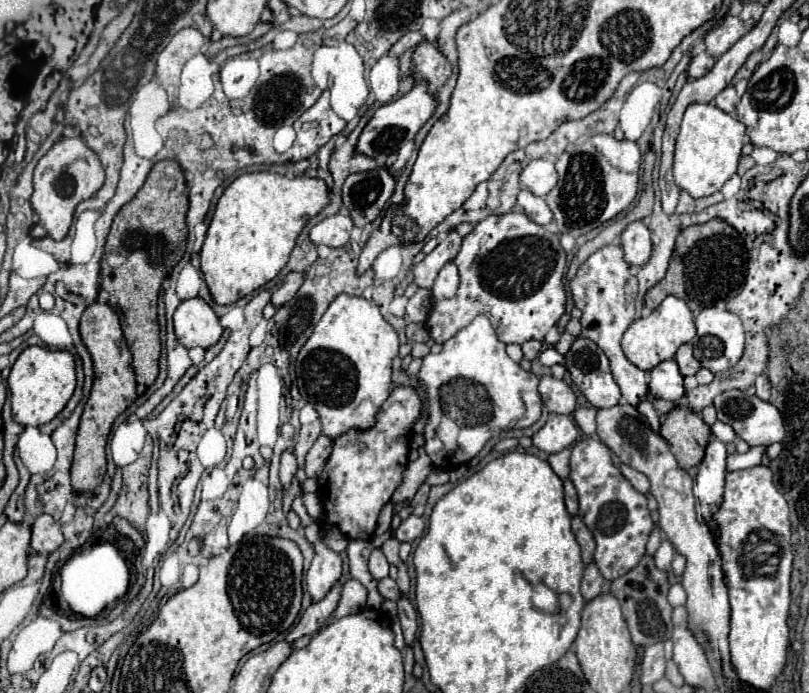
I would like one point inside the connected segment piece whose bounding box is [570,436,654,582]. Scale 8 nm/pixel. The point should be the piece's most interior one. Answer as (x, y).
(619, 518)

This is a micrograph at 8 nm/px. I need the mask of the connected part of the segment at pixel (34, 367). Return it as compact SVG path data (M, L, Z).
M28 346L14 362L8 388L12 394L12 416L22 426L42 426L54 420L76 388L76 362L68 350Z

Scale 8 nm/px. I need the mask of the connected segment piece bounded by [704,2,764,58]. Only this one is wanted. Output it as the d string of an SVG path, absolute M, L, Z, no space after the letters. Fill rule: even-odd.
M748 2L738 16L728 16L718 28L706 34L704 38L706 52L714 58L720 58L732 44L736 44L746 32L750 32L754 24L758 24L758 20L762 18L762 12L764 12L762 4Z

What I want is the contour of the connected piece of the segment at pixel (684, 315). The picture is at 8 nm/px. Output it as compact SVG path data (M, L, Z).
M668 296L650 316L638 318L632 322L632 326L622 336L622 350L624 350L624 356L634 366L638 366L644 372L650 372L650 368L656 368L662 360L672 360L674 352L682 344L692 342L694 336L696 336L696 326L694 326L694 316L690 308L686 306L684 300L676 296Z

